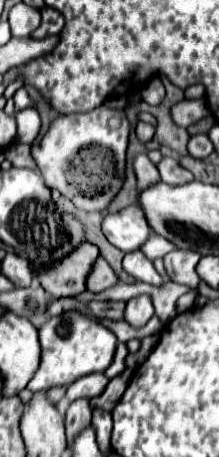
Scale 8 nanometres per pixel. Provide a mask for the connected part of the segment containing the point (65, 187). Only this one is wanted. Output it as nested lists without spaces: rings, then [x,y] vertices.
[[[102,104],[77,116],[69,114],[55,118],[41,142],[31,146],[31,156],[37,162],[49,190],[57,190],[67,196],[79,210],[103,212],[123,188],[127,144],[129,120],[125,118],[125,112]]]

